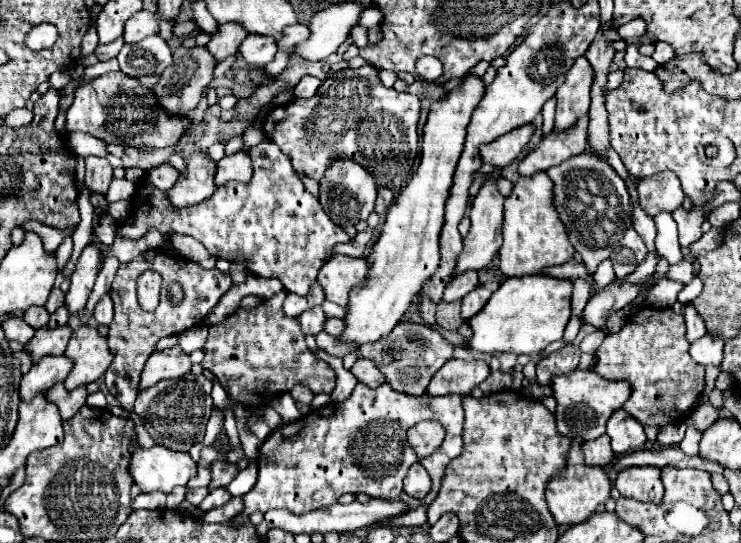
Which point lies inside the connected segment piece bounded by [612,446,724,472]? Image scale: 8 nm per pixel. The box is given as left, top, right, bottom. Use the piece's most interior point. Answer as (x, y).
(675, 457)

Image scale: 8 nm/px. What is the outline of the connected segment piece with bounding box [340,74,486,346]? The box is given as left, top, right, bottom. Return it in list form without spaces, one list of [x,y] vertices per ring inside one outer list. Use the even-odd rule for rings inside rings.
[[[468,74],[462,84],[446,94],[444,100],[432,104],[420,152],[420,166],[408,186],[386,214],[380,238],[368,254],[368,278],[350,290],[348,304],[348,330],[340,338],[344,342],[376,342],[386,336],[402,318],[410,302],[418,296],[426,280],[432,278],[440,264],[440,230],[444,226],[444,206],[450,196],[452,176],[464,146],[466,126],[486,88],[482,78]]]

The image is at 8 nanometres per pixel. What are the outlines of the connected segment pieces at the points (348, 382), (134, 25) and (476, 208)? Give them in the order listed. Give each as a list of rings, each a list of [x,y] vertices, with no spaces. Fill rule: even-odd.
[[[318,350],[316,352],[316,356],[318,358],[322,358],[322,360],[326,360],[330,366],[332,366],[332,370],[336,372],[336,376],[338,376],[338,380],[336,380],[336,388],[332,390],[332,400],[336,400],[336,402],[342,402],[344,398],[348,398],[348,394],[352,394],[352,390],[354,390],[354,386],[358,384],[356,382],[356,378],[342,366],[342,360],[340,358],[332,358],[332,356],[328,356],[328,354],[324,354],[322,350]]]
[[[140,10],[136,12],[132,18],[126,20],[126,26],[124,26],[124,44],[138,44],[142,42],[144,38],[148,36],[154,36],[158,34],[158,20],[154,14],[146,12],[146,10]]]
[[[490,176],[484,180],[480,192],[472,200],[470,208],[470,232],[464,238],[464,250],[460,254],[460,262],[456,264],[456,274],[462,274],[464,270],[480,270],[490,264],[494,254],[502,246],[502,206],[504,206],[504,196],[498,192],[498,176]]]

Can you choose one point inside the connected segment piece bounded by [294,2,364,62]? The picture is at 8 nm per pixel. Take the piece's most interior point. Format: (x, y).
(328, 28)

